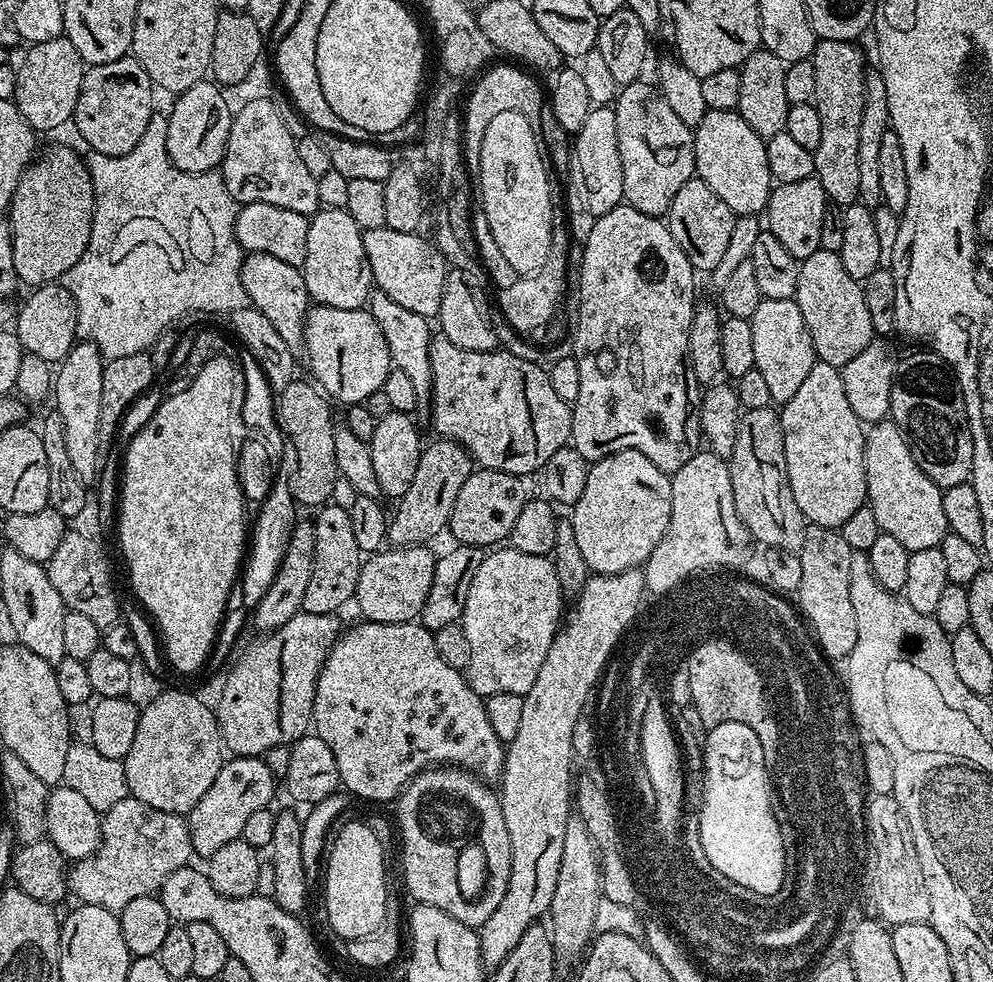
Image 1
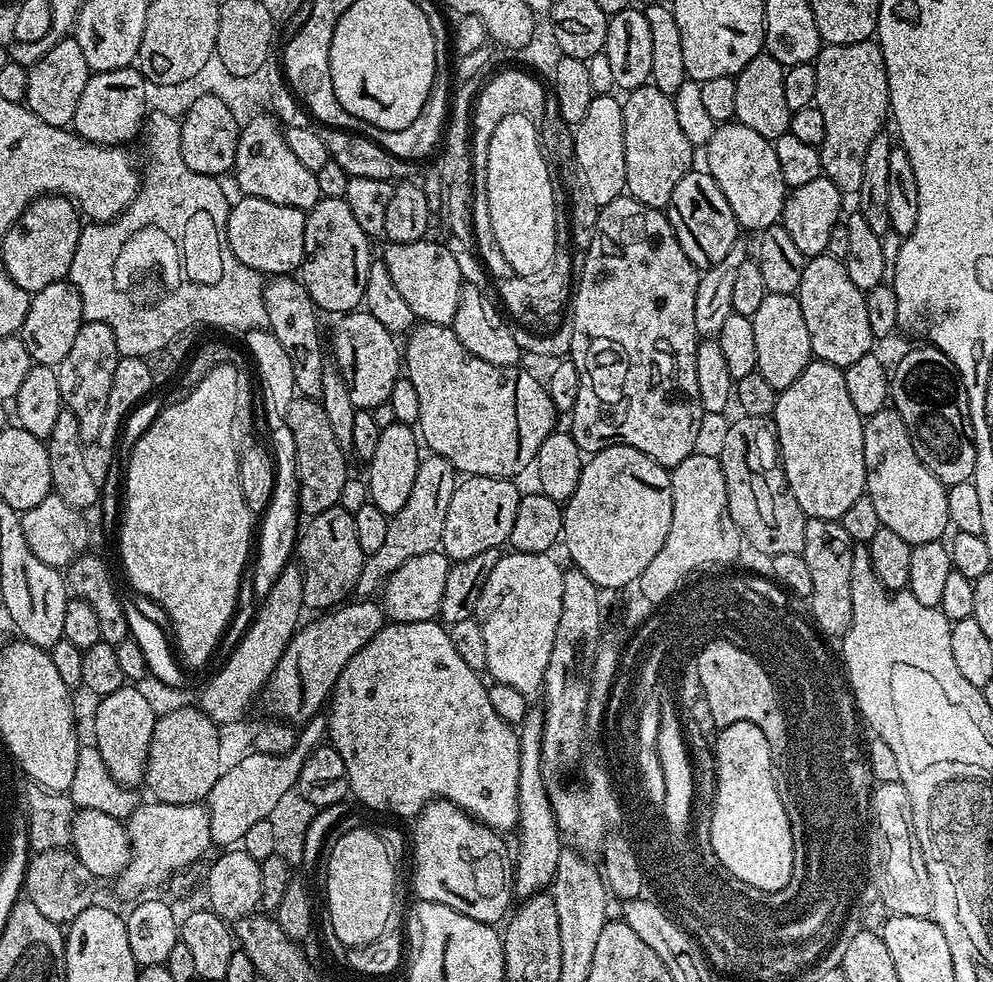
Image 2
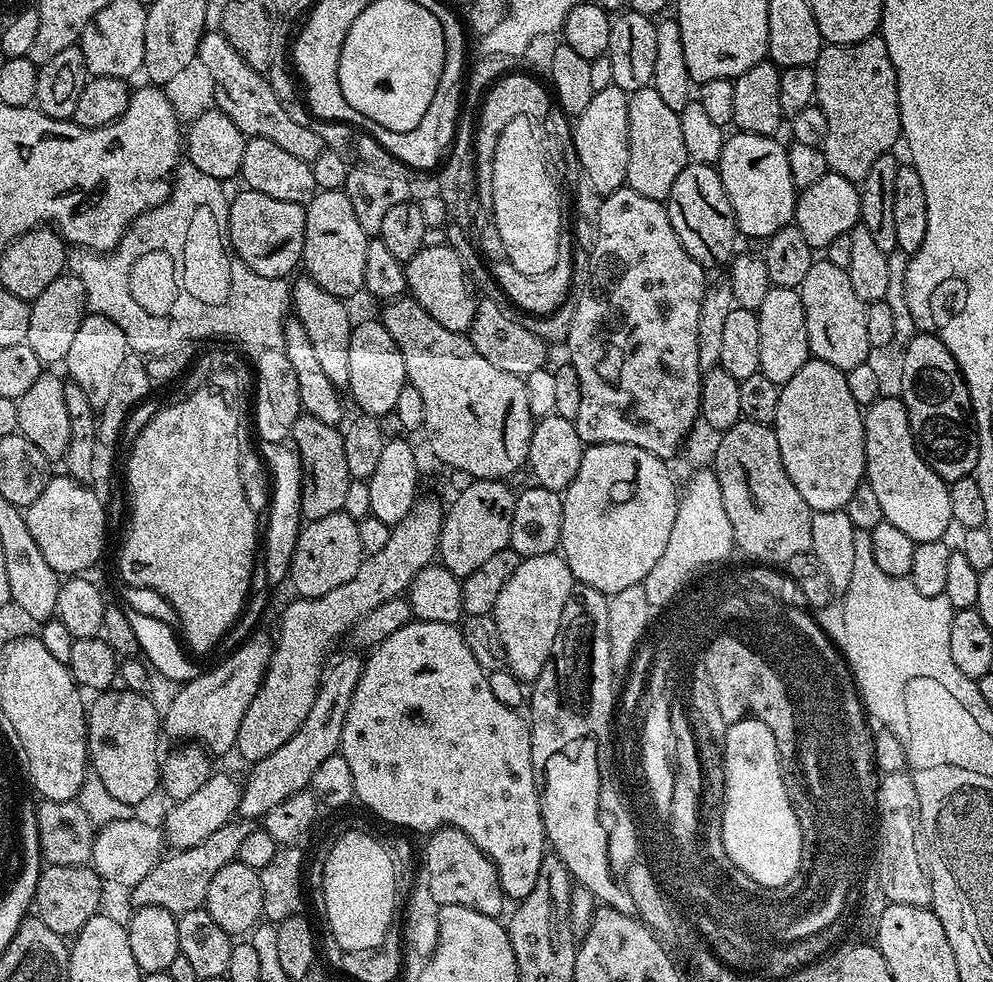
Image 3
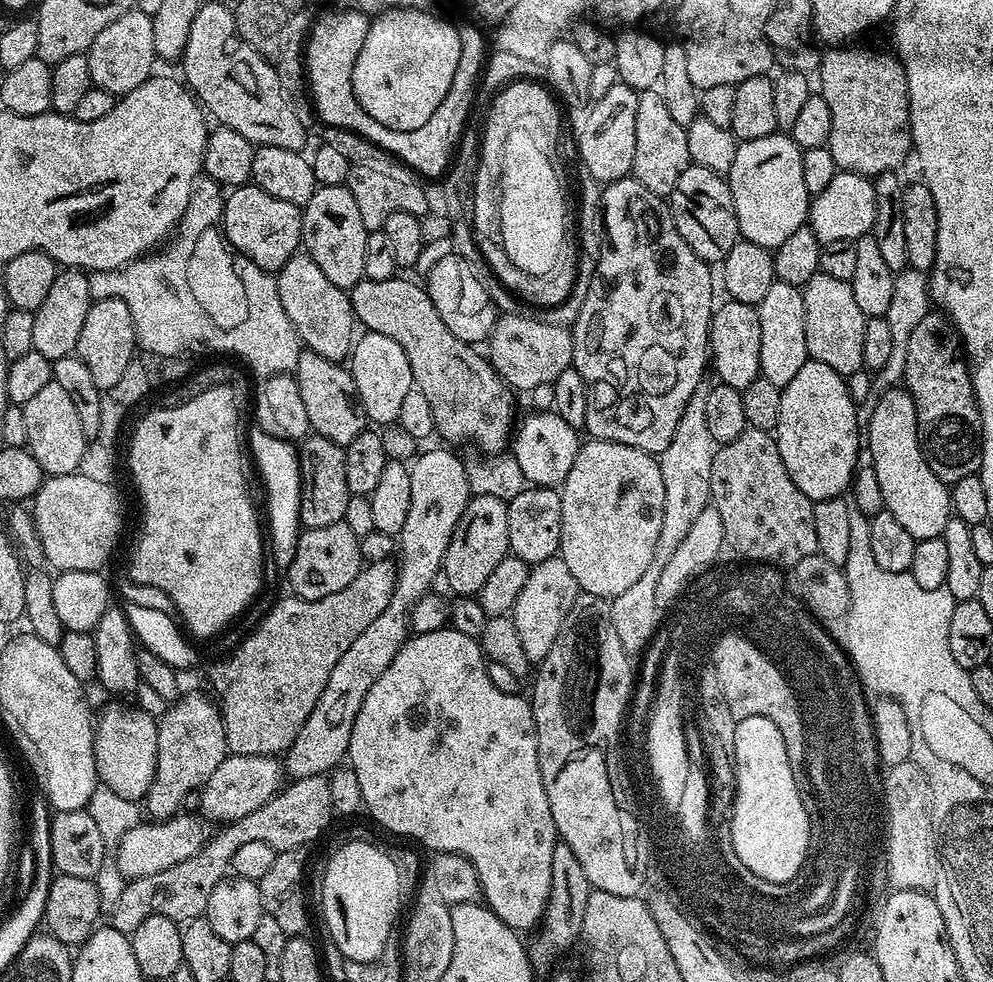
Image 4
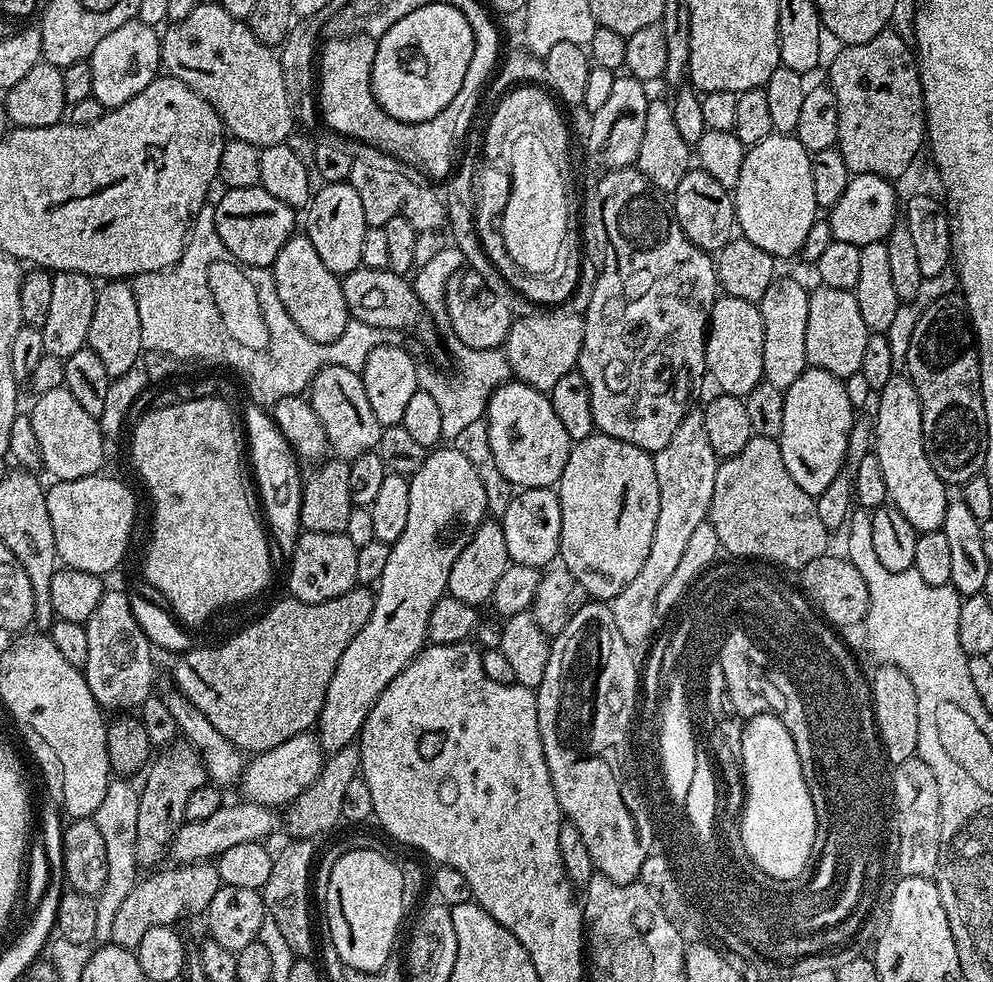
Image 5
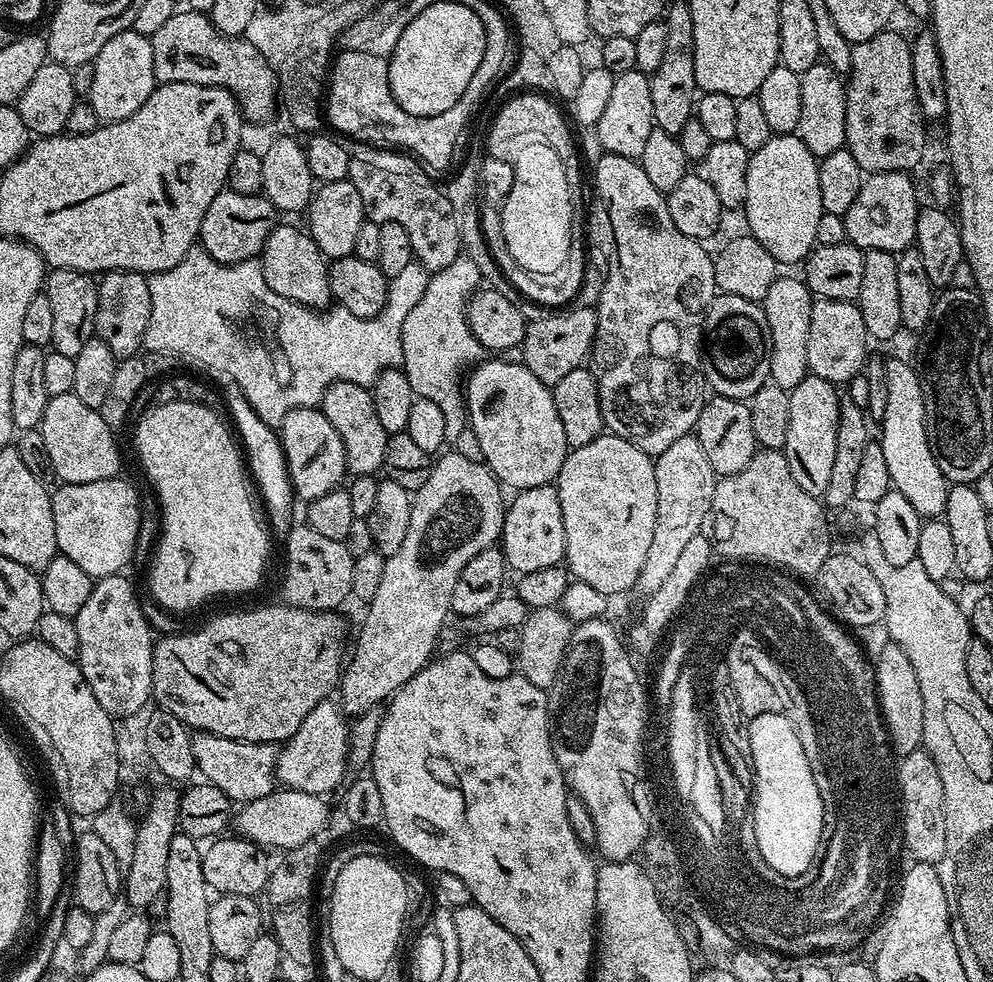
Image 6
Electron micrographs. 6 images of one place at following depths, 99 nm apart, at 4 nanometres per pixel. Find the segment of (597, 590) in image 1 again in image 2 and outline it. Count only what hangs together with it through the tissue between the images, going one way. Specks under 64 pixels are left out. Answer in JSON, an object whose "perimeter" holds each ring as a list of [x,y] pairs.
{"perimeter":[[[529,707],[526,718],[518,726],[520,733],[520,765],[518,766],[518,833],[520,845],[514,848],[514,892],[517,897],[533,896],[535,892],[545,891],[554,878],[554,870],[558,866],[558,854],[562,847],[562,837],[556,825],[556,815],[552,812],[550,798],[546,794],[546,786],[542,782],[542,730],[544,729],[544,713],[539,707]]]}

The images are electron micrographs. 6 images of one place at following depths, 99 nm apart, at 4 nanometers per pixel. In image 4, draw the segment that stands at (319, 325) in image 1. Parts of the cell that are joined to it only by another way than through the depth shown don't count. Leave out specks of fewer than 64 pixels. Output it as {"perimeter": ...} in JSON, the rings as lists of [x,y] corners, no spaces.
{"perimeter":[[[365,331],[364,337],[353,343],[350,353],[350,371],[356,383],[356,397],[364,408],[365,417],[372,420],[373,425],[387,426],[397,423],[398,414],[402,411],[402,401],[414,387],[410,362],[406,358],[406,350],[394,342],[394,338],[386,338],[386,334]]]}

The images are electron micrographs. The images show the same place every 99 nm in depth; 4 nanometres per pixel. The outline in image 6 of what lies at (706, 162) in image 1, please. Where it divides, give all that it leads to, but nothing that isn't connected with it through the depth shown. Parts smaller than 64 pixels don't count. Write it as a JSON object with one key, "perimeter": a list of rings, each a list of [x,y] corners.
{"perimeter":[[[773,134],[761,148],[749,155],[746,170],[746,198],[742,215],[748,219],[747,231],[762,242],[775,258],[777,265],[796,264],[807,260],[809,252],[817,247],[818,218],[822,218],[822,194],[818,190],[818,157],[808,149],[796,134]]]}

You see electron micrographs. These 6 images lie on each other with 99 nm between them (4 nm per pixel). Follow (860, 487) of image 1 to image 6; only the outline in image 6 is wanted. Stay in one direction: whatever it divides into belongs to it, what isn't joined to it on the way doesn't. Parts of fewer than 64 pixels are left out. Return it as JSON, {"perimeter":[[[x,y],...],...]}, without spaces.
{"perimeter":[[[809,374],[788,393],[790,431],[786,433],[786,446],[782,451],[786,462],[790,462],[790,474],[794,474],[798,486],[802,486],[806,494],[817,498],[823,497],[834,467],[838,406],[842,399],[841,393],[836,392],[839,392],[837,385]]]}

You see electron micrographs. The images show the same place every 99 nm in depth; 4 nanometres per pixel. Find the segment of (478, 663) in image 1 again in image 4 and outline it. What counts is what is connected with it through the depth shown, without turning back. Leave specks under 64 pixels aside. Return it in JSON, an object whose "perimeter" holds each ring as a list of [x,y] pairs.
{"perimeter":[[[559,555],[529,567],[526,586],[522,586],[522,594],[518,594],[518,602],[514,602],[510,613],[529,662],[539,662],[550,654],[550,646],[554,646],[554,638],[558,638],[558,630],[562,630],[562,622],[566,622],[566,614],[570,614],[570,606],[574,606],[580,593],[574,574],[570,574],[566,562]]]}

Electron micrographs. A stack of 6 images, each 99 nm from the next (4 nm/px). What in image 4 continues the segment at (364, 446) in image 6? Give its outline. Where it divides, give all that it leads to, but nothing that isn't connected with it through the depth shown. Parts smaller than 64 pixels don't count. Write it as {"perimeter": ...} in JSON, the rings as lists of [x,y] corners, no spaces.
{"perimeter":[[[304,350],[301,351],[298,358],[294,375],[298,382],[298,390],[302,394],[302,402],[306,405],[308,427],[315,435],[322,438],[330,438],[330,442],[346,446],[350,442],[354,442],[354,438],[358,438],[358,434],[365,432],[366,417],[364,408],[360,404],[360,399],[356,397],[356,383],[351,371],[343,363],[331,360],[330,358],[322,358],[318,354]]]}

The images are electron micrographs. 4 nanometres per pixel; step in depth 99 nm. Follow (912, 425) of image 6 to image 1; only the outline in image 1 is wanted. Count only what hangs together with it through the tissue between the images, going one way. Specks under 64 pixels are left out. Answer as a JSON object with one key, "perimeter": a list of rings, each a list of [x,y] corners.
{"perimeter":[[[891,418],[880,420],[867,429],[864,437],[864,469],[868,483],[867,507],[874,510],[881,532],[892,535],[906,546],[908,553],[940,547],[942,538],[949,532],[946,513],[942,511],[943,491],[921,470],[900,427]]]}

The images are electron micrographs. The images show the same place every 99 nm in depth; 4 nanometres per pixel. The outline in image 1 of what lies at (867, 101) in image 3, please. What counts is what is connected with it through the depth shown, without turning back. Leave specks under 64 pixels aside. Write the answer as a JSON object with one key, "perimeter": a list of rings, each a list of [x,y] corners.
{"perimeter":[[[820,40],[810,57],[814,66],[815,105],[822,118],[822,138],[818,142],[815,178],[826,190],[829,201],[847,206],[860,200],[858,190],[858,133],[866,95],[866,67],[859,43],[851,40]]]}

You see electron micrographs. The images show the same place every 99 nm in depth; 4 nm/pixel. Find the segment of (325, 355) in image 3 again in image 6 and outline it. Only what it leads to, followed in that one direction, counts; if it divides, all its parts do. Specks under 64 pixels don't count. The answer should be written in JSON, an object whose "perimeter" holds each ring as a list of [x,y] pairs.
{"perimeter":[[[277,223],[276,229],[266,238],[258,263],[266,278],[266,286],[270,286],[274,294],[282,294],[282,298],[290,298],[290,302],[317,310],[327,309],[333,303],[328,277],[329,261],[303,227]]]}

